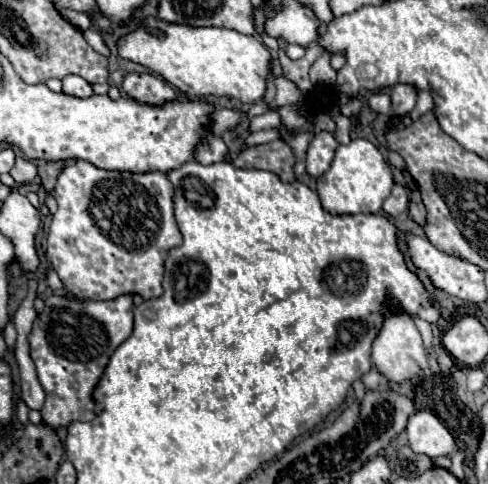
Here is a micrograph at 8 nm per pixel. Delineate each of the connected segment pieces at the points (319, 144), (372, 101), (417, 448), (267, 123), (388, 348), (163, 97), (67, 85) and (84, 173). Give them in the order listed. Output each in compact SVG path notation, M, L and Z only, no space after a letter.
M327 131L315 133L315 137L311 139L309 149L307 149L307 173L313 177L323 175L333 161L337 145L339 143L335 141L335 137L331 133L327 133Z
M373 93L369 97L369 109L373 109L375 113L383 113L383 115L389 115L391 113L391 99L387 93Z
M417 411L415 415L409 417L407 435L409 435L409 447L415 453L427 455L431 459L449 455L457 449L449 429L433 413L427 411Z
M269 111L267 115L259 115L249 119L249 131L261 131L261 129L269 129L269 127L277 127L281 123L281 117L277 115L277 111Z
M391 313L387 315L383 329L379 331L375 343L373 343L373 351L371 351L371 359L375 369L387 377L387 381L391 385L401 385L405 381L409 381L411 377L415 377L417 373L421 373L427 367L427 353L421 341L421 335L415 327L415 323L411 321L409 315L405 313Z
M129 73L123 79L123 91L145 105L163 105L177 99L177 93L171 85L149 73Z
M67 75L63 79L63 93L65 95L73 95L73 97L91 97L93 89L91 89L91 85L83 77Z
M75 161L65 167L55 185L57 213L51 219L47 235L47 257L63 281L65 289L79 299L115 299L123 293L139 293L143 299L163 293L163 263L169 251L169 219L171 247L181 245L181 231L173 215L173 185L165 173L119 173L105 171L87 161Z

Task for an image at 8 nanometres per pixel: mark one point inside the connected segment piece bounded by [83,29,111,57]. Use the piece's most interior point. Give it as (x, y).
(93, 38)

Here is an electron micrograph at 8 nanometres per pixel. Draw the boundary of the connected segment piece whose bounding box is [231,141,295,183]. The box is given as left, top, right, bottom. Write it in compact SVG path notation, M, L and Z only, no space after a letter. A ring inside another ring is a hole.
M273 141L273 143L249 147L243 153L239 153L237 159L233 159L231 163L235 167L239 167L239 169L273 171L285 183L293 183L295 181L295 173L293 173L295 155L293 155L291 147L285 141Z

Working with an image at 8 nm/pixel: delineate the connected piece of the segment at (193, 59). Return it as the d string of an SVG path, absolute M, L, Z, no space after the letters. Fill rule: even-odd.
M145 17L143 25L129 33L123 41L119 41L119 53L125 59L141 63L155 73L163 75L171 85L187 93L189 97L231 97L243 103L257 103L265 95L265 85L271 79L271 53L269 49L257 39L249 37L231 29L217 29L217 27L187 27L187 25L169 25L161 19Z

